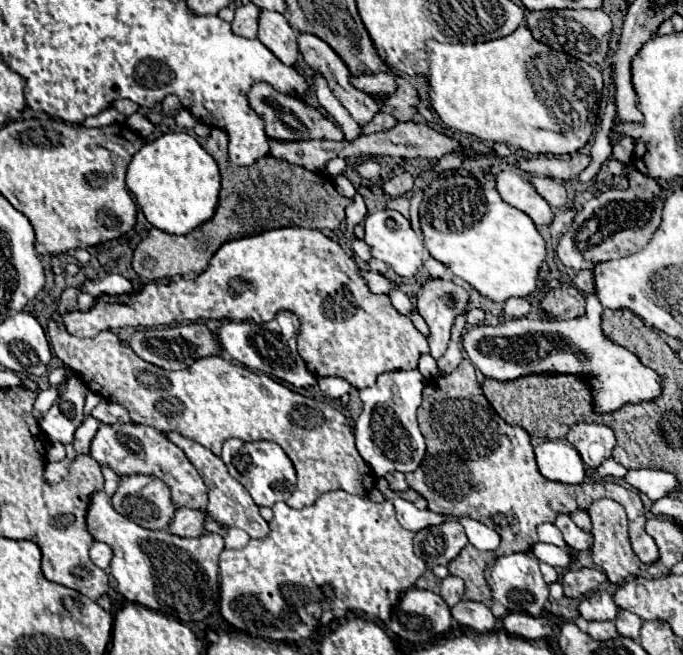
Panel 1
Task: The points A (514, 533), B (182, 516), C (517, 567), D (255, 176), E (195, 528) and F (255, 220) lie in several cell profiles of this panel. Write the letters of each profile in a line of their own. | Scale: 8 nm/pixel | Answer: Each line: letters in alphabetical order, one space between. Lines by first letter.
A
B E
C
D F

